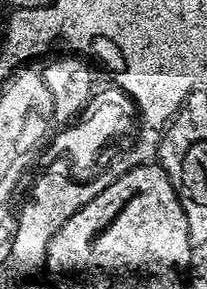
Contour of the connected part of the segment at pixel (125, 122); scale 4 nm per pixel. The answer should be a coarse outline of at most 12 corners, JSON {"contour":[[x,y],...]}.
{"contour":[[110,86],[92,94],[50,152],[89,179],[104,146],[135,129],[136,103]]}

